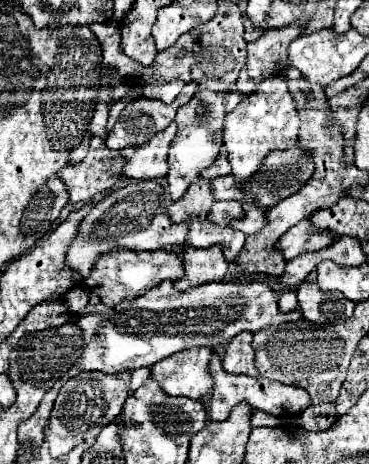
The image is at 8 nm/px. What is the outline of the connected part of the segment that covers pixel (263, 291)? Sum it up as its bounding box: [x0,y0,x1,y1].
[18,281,299,443]

